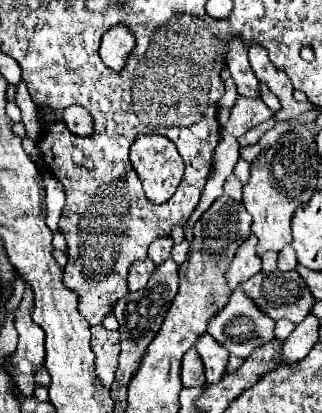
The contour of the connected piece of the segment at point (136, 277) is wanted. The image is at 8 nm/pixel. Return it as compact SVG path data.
M143 259L143 261L135 261L129 269L129 289L131 291L139 291L143 289L143 285L147 285L151 273L157 269L157 265L151 259Z

